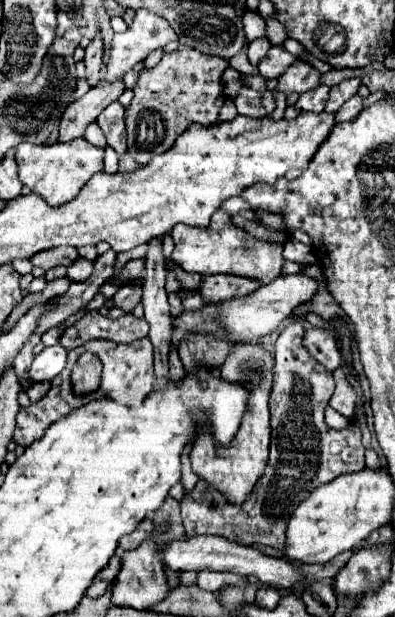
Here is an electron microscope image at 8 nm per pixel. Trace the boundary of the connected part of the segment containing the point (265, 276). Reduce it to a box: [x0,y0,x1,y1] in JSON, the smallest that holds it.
[170,210,284,282]

